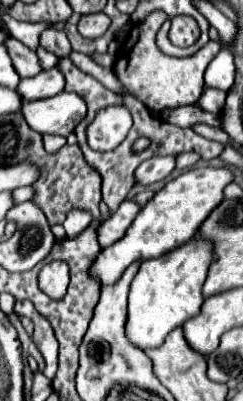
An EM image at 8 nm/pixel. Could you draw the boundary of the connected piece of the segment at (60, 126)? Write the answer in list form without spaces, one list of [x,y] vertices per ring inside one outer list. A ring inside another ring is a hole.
[[[60,92],[52,98],[24,102],[22,114],[28,126],[40,134],[68,136],[86,116],[86,102],[74,92]]]

